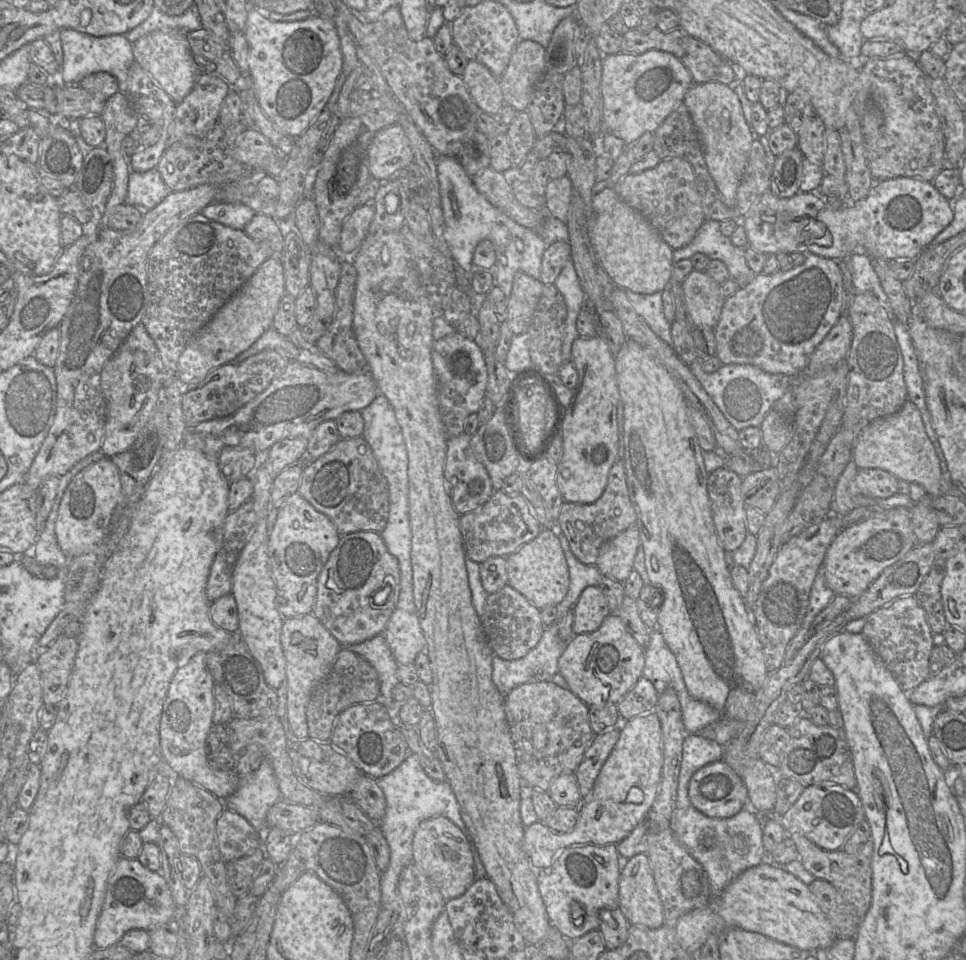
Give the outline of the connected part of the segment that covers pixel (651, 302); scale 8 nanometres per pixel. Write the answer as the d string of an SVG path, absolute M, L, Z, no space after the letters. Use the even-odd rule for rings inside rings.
M630 290L625 292L636 313L660 339L672 346L671 323L663 314L662 292L653 294L639 294Z

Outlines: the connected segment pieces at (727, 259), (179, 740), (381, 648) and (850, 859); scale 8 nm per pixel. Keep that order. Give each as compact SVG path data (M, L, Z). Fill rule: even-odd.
M705 220L691 242L673 250L672 260L676 263L696 253L702 253L710 260L720 260L726 265L730 278L741 288L750 283L756 274L748 266L746 248L734 246L730 238L721 233L720 223Z
M195 653L188 663L177 668L163 704L159 724L160 745L165 762L178 776L203 787L219 798L226 798L237 789L239 774L235 769L219 770L213 767L206 754L206 737L214 727L212 716L215 685L206 665L206 653Z
M384 635L375 637L359 644L351 644L347 647L350 651L362 656L377 671L381 695L384 697L384 706L391 715L398 715L402 704L392 697L394 686L400 682L397 677L398 663L394 659Z
M800 833L792 834L791 839L796 845L800 861L804 868L816 879L825 880L832 884L843 898L855 907L858 915L863 919L872 900L872 840L868 840L855 852L847 853L843 849L835 851L824 850Z

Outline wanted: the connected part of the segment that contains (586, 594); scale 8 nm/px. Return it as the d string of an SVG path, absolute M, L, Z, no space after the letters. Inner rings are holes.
M596 586L585 588L574 606L574 636L596 631L609 615L602 591Z

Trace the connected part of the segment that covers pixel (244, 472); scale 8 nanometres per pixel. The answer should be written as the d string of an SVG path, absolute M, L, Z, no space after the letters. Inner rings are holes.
M226 446L218 456L222 475L231 483L248 477L256 466L256 452L250 448Z

